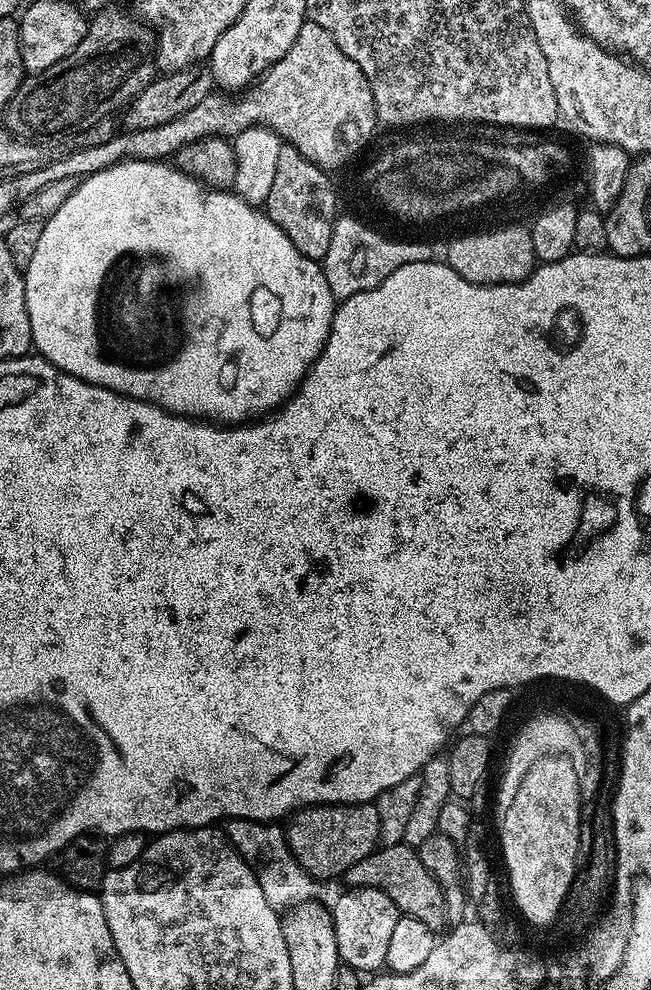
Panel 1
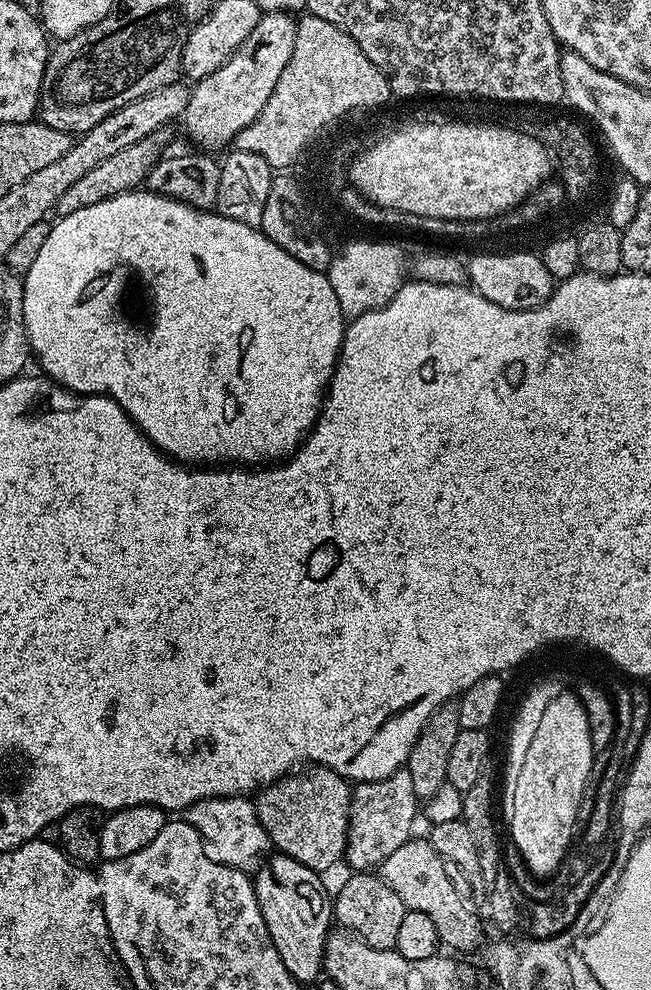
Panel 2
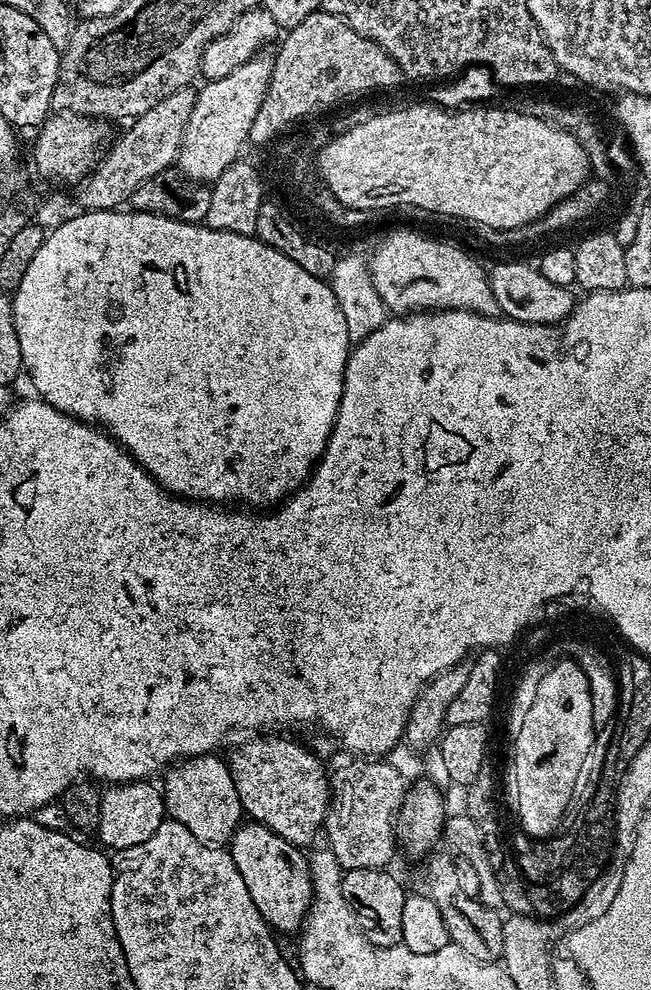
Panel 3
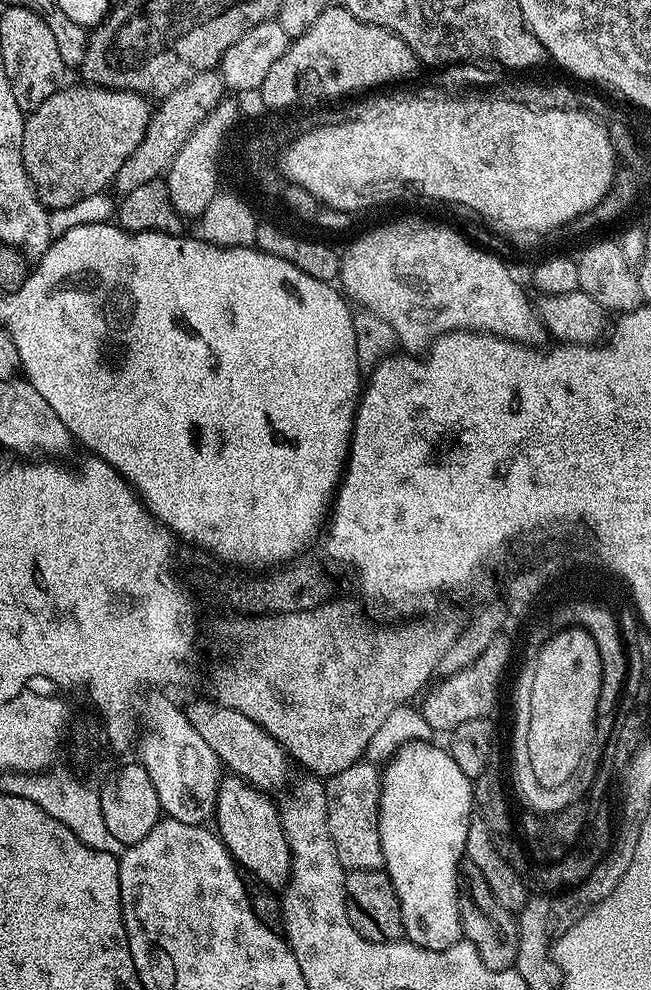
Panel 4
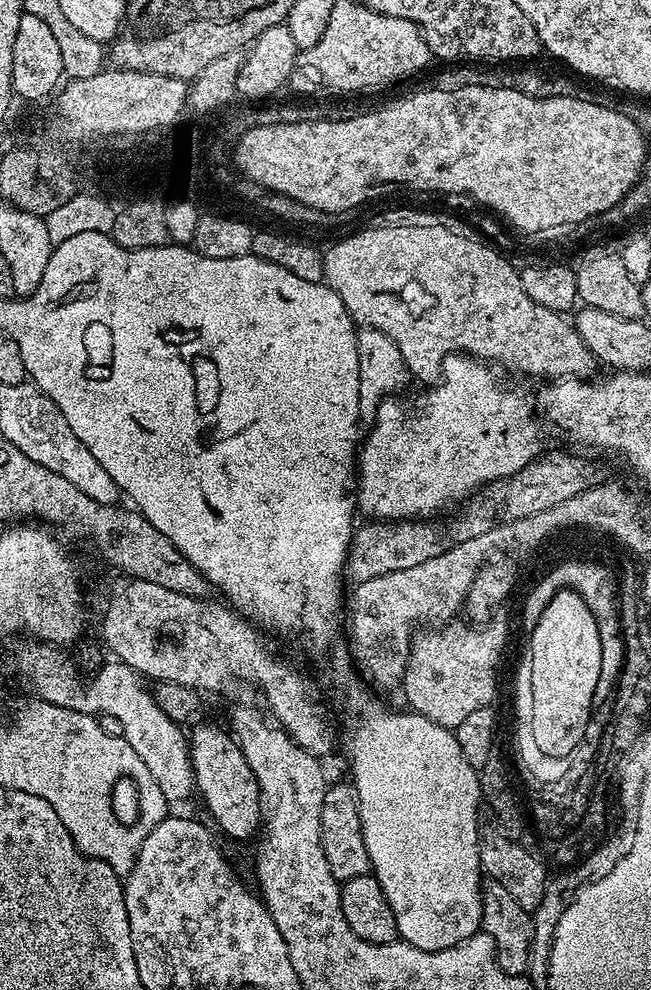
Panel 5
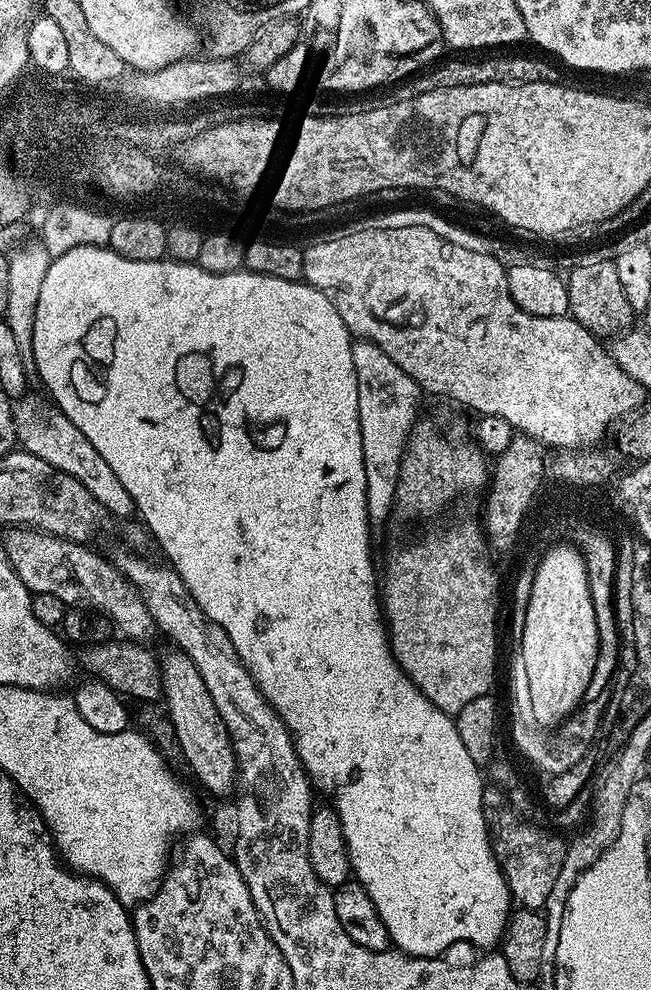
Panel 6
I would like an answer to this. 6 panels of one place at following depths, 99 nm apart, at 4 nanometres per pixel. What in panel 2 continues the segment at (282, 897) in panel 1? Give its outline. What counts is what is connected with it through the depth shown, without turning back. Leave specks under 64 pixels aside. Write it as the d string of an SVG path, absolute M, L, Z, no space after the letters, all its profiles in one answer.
M211 796L194 802L186 809L186 819L198 830L214 862L222 862L239 872L255 873L269 855L270 841L262 822L258 822L256 805L248 796Z

